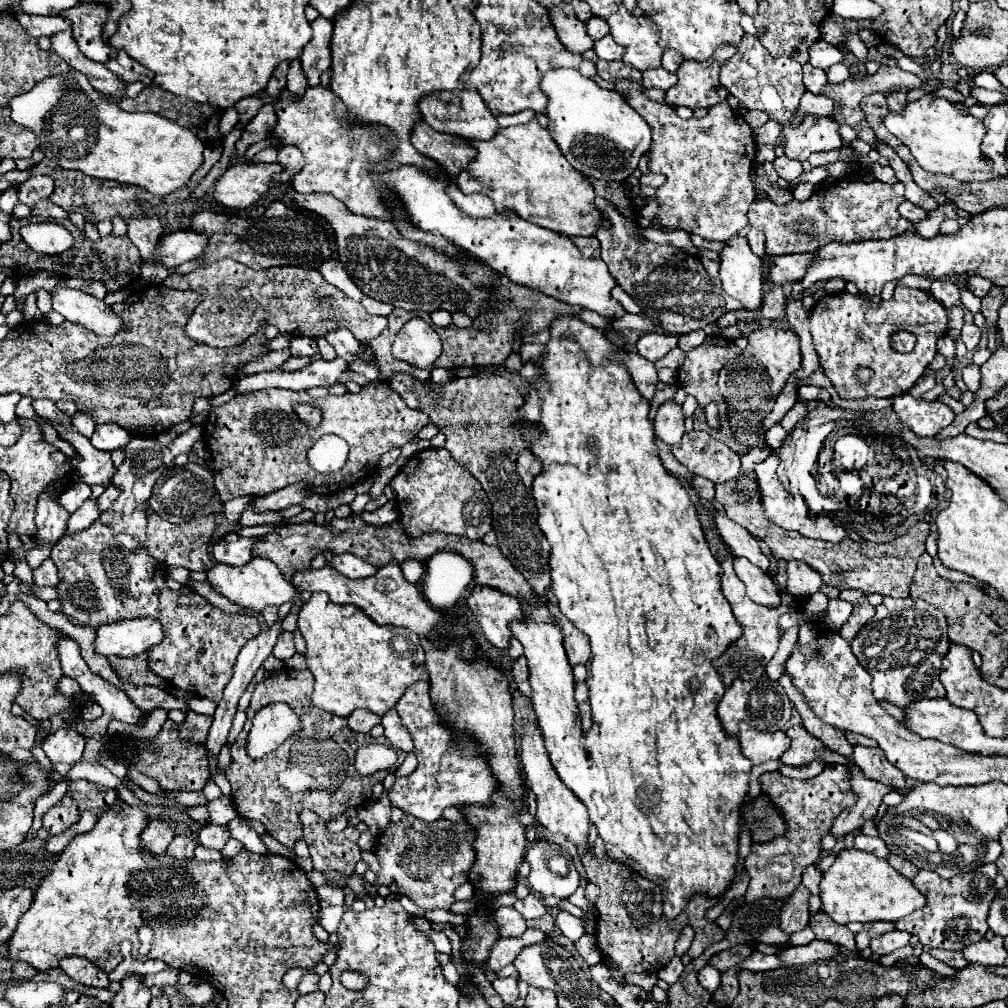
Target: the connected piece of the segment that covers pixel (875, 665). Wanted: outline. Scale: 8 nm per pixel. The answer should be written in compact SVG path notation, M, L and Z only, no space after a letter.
M884 598L880 606L876 606L876 616L868 622L852 642L852 654L864 666L866 672L872 674L872 690L876 700L888 700L896 706L908 706L908 702L916 702L920 698L944 698L944 686L940 684L940 664L942 656L948 652L948 622L944 612L934 608L924 600L914 598Z

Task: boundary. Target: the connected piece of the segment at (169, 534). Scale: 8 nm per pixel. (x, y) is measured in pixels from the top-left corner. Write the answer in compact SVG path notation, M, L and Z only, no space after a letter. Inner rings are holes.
M146 502L146 516L148 516L148 534L146 534L146 540L144 542L138 542L138 540L134 540L128 534L118 534L116 536L116 542L120 546L128 548L130 552L136 552L136 550L144 548L152 558L156 558L156 560L160 560L160 562L164 562L168 566L184 566L188 570L204 570L204 572L214 566L214 560L210 556L210 546L212 546L212 540L214 540L216 522L214 522L214 516L212 514L208 514L204 518L188 520L188 522L176 526L176 524L164 522L150 508L150 504Z

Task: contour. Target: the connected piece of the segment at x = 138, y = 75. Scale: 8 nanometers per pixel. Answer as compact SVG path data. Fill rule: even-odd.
M120 50L112 62L106 62L106 68L112 70L126 84L142 82L144 86L150 86L154 80L152 70L140 66L138 62L132 62L132 58L128 58L128 54L124 54L124 50Z

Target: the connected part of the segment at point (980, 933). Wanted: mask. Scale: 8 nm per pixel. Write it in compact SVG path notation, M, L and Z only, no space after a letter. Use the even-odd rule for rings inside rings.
M984 864L968 874L958 874L954 878L942 878L936 872L920 870L918 876L912 880L914 886L926 896L926 906L918 912L896 922L898 930L910 932L918 936L922 946L928 948L944 948L944 950L964 950L968 944L978 942L984 938L988 924L988 908L996 898L996 864Z

